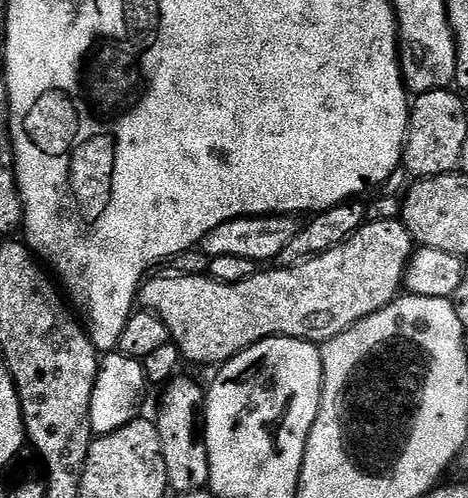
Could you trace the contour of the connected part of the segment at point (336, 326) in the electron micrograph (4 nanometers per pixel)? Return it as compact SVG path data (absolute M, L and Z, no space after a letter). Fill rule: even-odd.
M401 219L367 222L357 234L348 237L345 244L321 252L319 256L294 264L291 268L274 266L271 267L271 272L260 270L244 282L221 284L210 279L206 274L151 275L141 285L140 304L145 311L155 312L164 322L164 326L168 326L170 339L182 353L183 361L191 360L194 364L221 366L245 348L250 348L256 342L273 336L287 336L311 342L325 342L336 338L356 322L376 314L384 306L398 299L404 288L406 264L415 251L414 240L402 225Z

